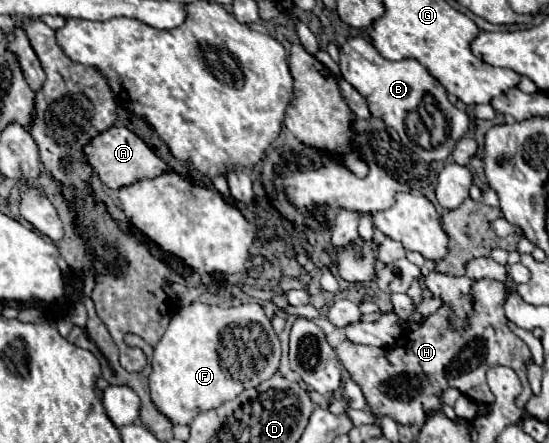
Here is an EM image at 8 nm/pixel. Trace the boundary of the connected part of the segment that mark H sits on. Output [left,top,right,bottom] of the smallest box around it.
[335,279,533,427]

